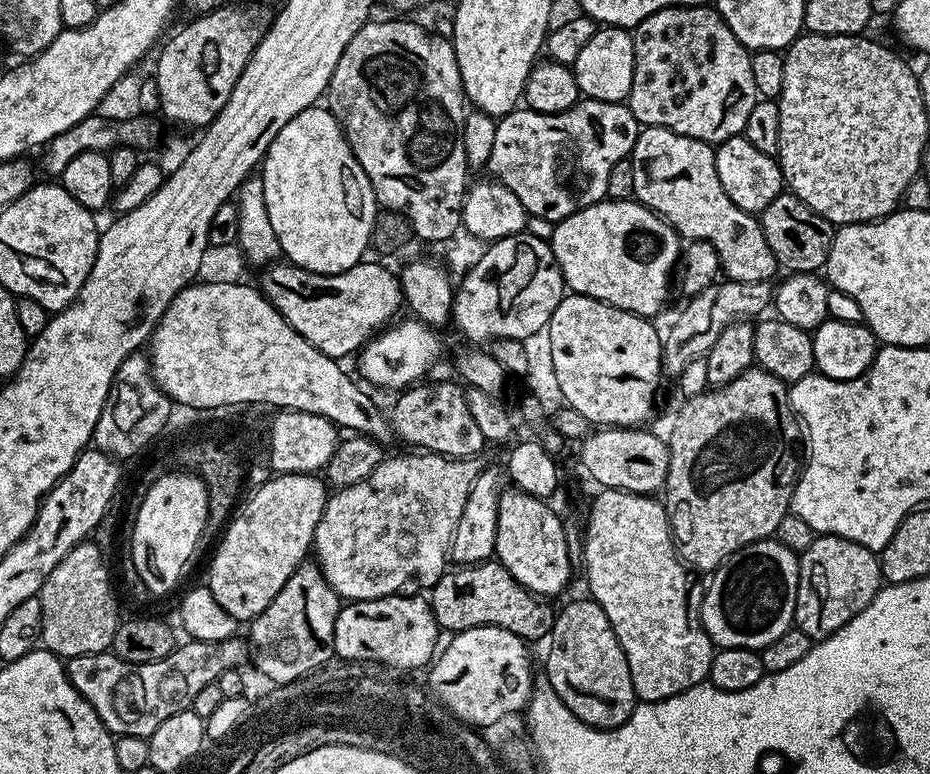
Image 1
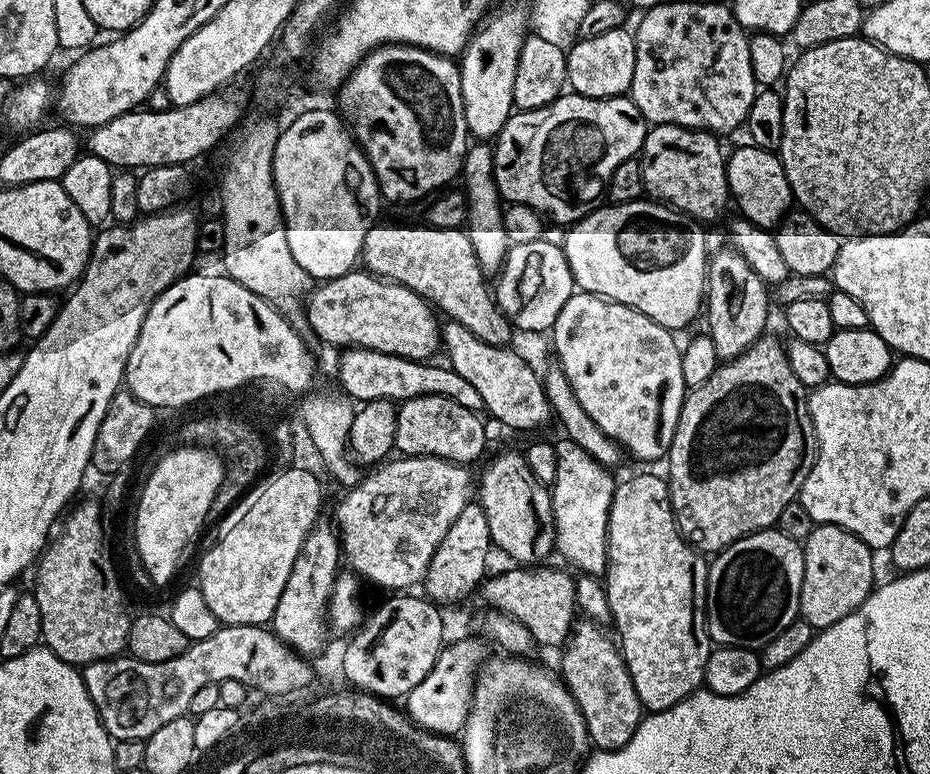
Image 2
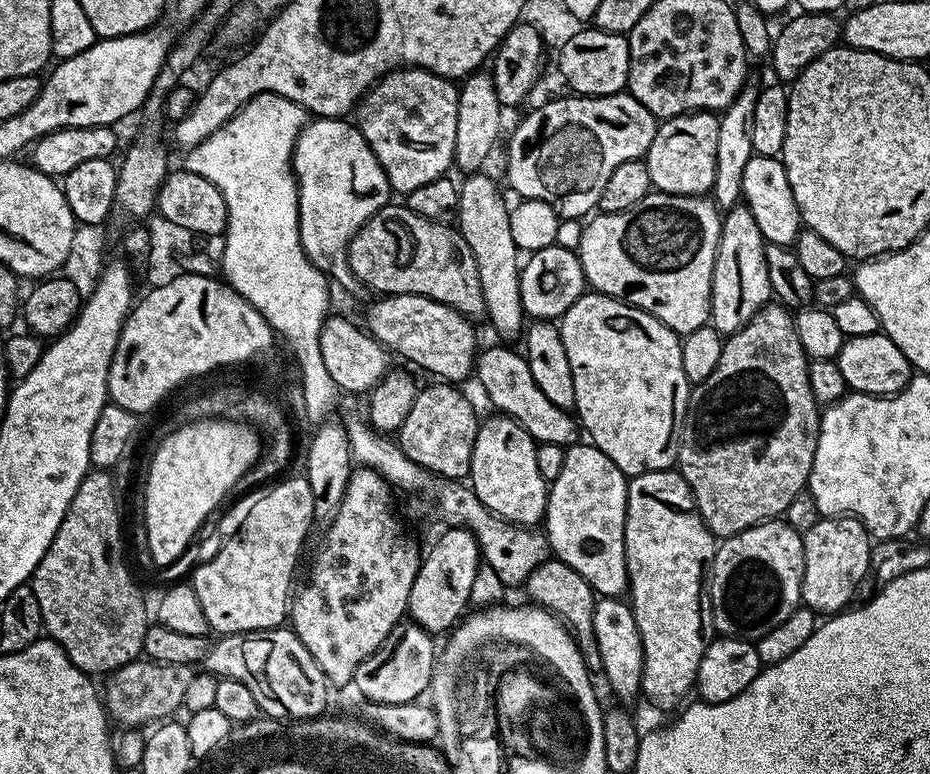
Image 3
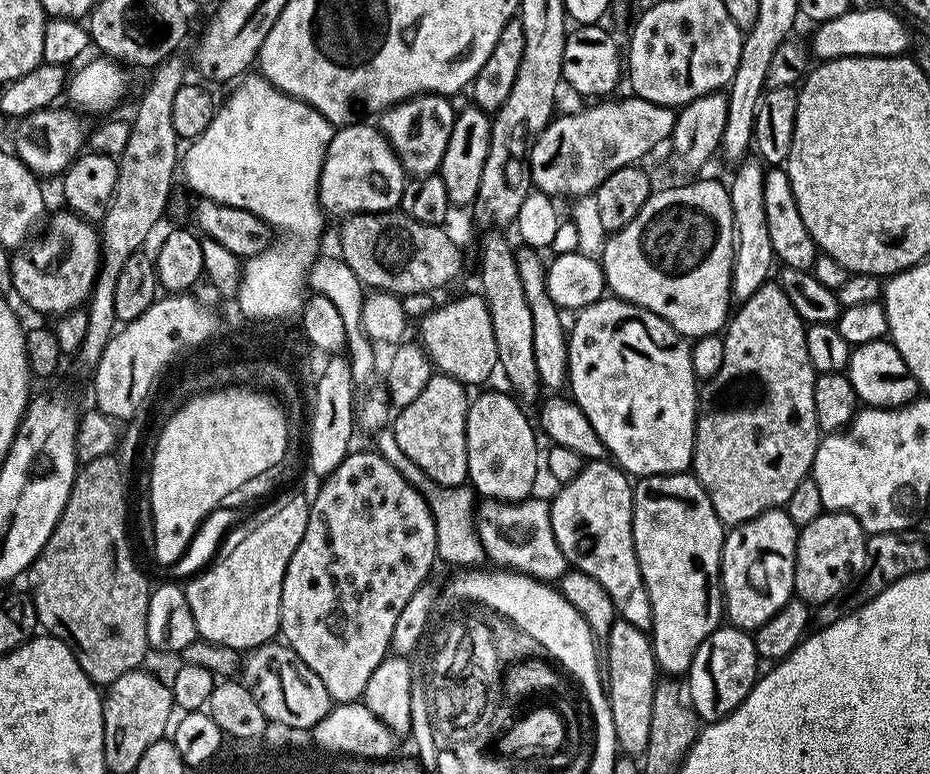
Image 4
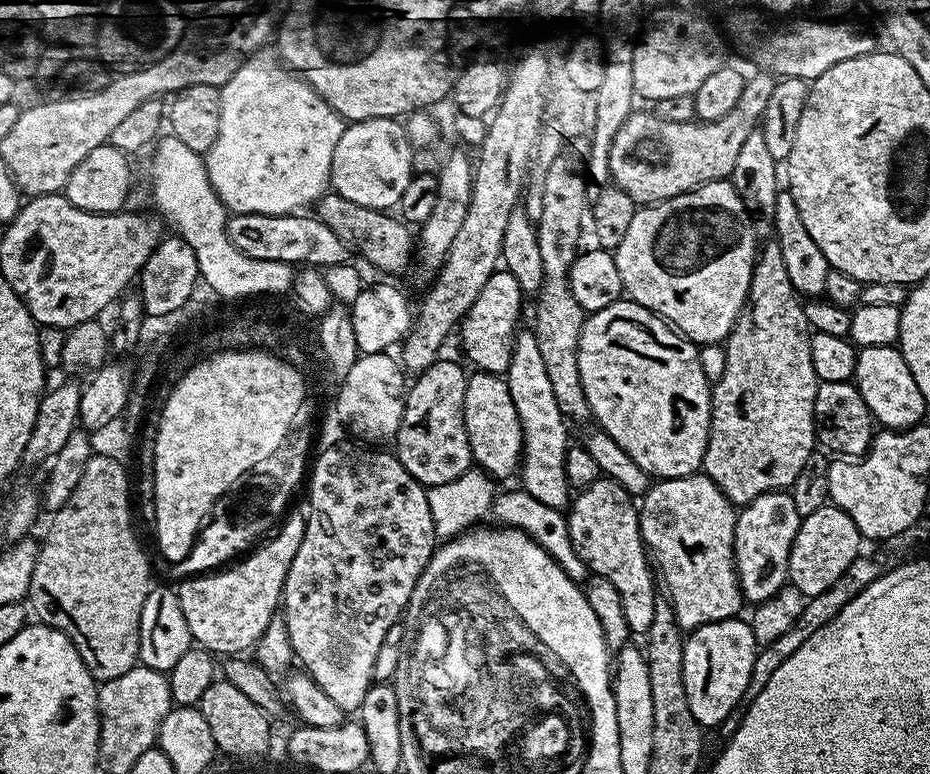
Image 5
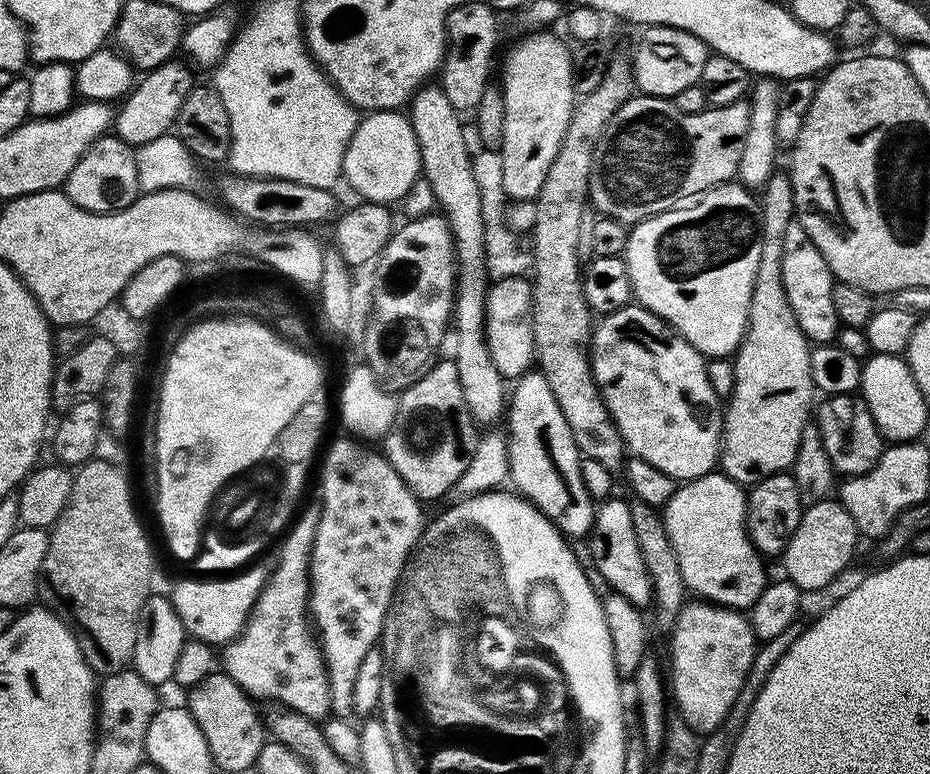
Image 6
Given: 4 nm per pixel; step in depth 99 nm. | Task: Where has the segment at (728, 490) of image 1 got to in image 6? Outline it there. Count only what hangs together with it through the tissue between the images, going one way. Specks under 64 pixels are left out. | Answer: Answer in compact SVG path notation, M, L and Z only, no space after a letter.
M774 174L762 190L760 206L760 233L762 234L762 255L758 257L758 274L754 274L754 290L750 298L748 328L744 340L734 353L734 390L726 398L722 408L724 427L719 467L725 476L742 486L754 486L759 480L770 478L779 472L791 469L796 461L798 446L802 442L802 430L809 427L808 415L813 415L812 375L810 374L810 341L798 326L794 310L790 310L790 298L786 298L786 286L782 286L782 246L786 229L796 220L794 190L791 175Z

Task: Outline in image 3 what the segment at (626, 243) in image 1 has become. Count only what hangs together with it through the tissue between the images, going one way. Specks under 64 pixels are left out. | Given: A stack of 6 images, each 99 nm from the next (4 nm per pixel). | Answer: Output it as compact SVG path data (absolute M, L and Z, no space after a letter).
M655 190L642 198L638 206L630 206L630 210L593 215L584 224L578 249L587 287L649 312L677 334L698 330L709 323L712 314L712 275L721 219L722 212L711 199L675 196Z

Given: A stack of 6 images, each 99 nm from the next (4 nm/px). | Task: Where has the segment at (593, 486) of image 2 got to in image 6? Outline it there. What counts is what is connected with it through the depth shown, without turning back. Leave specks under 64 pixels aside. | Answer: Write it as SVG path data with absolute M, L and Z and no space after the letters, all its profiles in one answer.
M609 498L597 507L594 526L586 543L593 554L594 565L598 566L598 571L608 583L609 589L630 598L634 607L644 610L652 604L652 580L642 562L642 550L638 550L638 537L634 534L628 500L616 499Z

